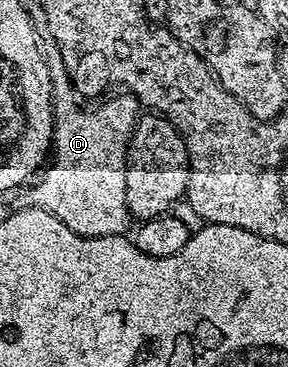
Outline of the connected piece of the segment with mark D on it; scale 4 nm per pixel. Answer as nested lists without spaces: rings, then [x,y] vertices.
[[[50,47],[50,50],[48,51],[45,50],[44,60],[46,63],[46,72],[48,74],[48,88],[50,90],[50,107],[54,111],[54,136],[52,138],[52,160],[49,162],[49,165],[51,164],[50,170],[48,170],[46,174],[44,174],[45,172],[41,174],[41,177],[43,176],[42,182],[39,183],[38,190],[36,190],[34,193],[35,199],[38,200],[35,202],[37,202],[37,204],[41,206],[41,208],[47,209],[52,215],[56,215],[56,219],[60,219],[60,223],[64,223],[64,227],[68,227],[76,235],[80,235],[81,237],[116,237],[116,236],[119,236],[119,234],[121,234],[123,230],[122,230],[121,223],[118,221],[122,221],[124,219],[127,220],[127,217],[128,217],[128,214],[126,212],[126,154],[128,152],[128,146],[130,145],[130,135],[131,133],[134,132],[135,120],[139,116],[139,113],[140,113],[140,106],[138,102],[134,100],[133,96],[131,96],[131,94],[125,91],[119,92],[120,94],[119,97],[107,96],[105,99],[87,99],[83,97],[82,94],[78,92],[74,82],[71,81],[70,76],[66,74],[66,68],[64,67],[64,63],[62,62],[62,56],[60,55],[60,51],[58,50],[57,47]]]

